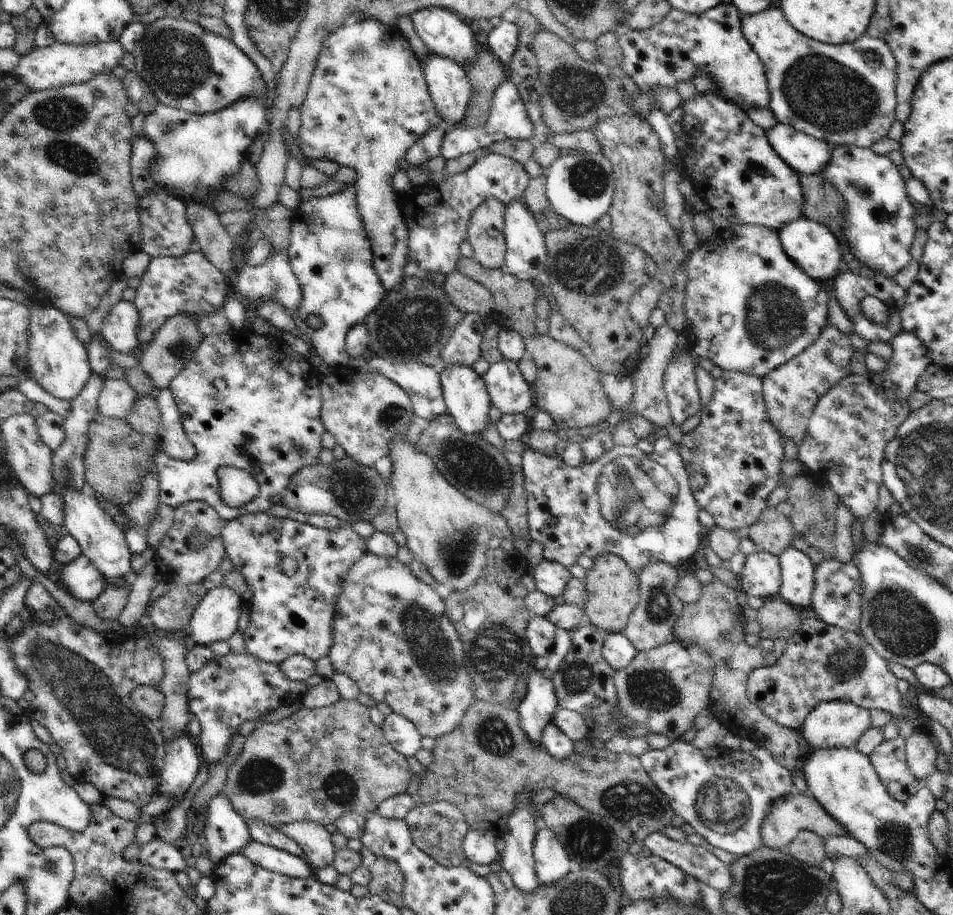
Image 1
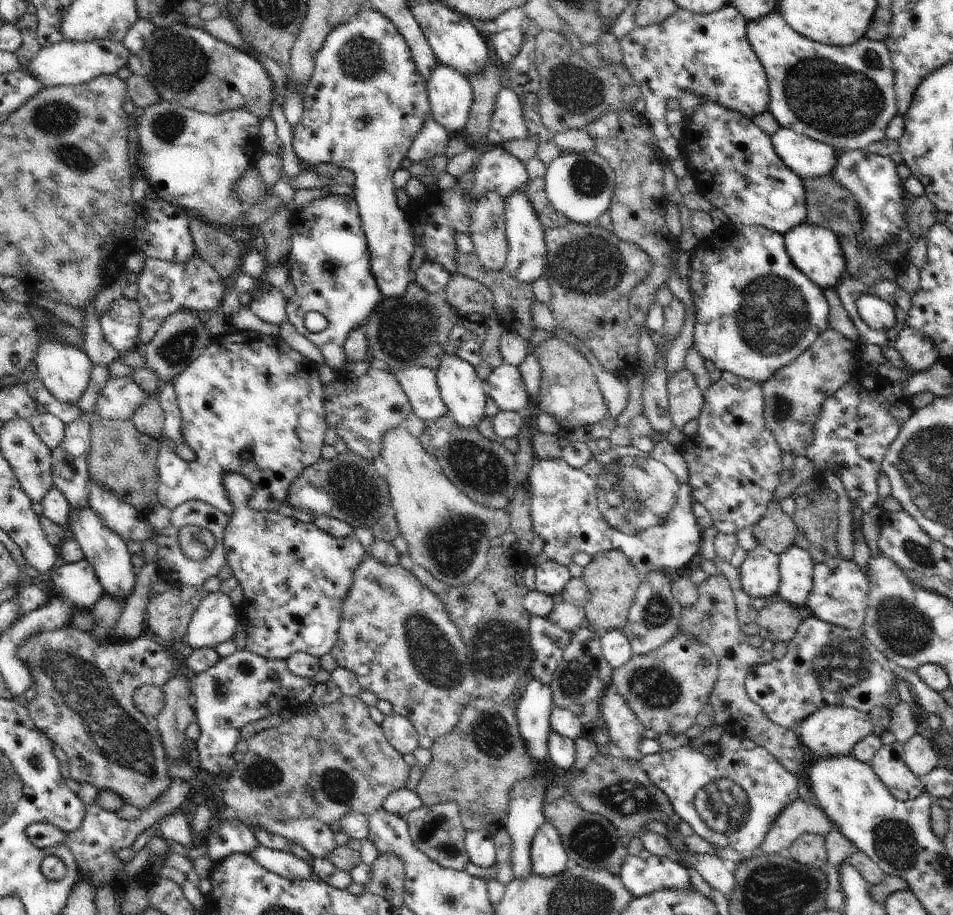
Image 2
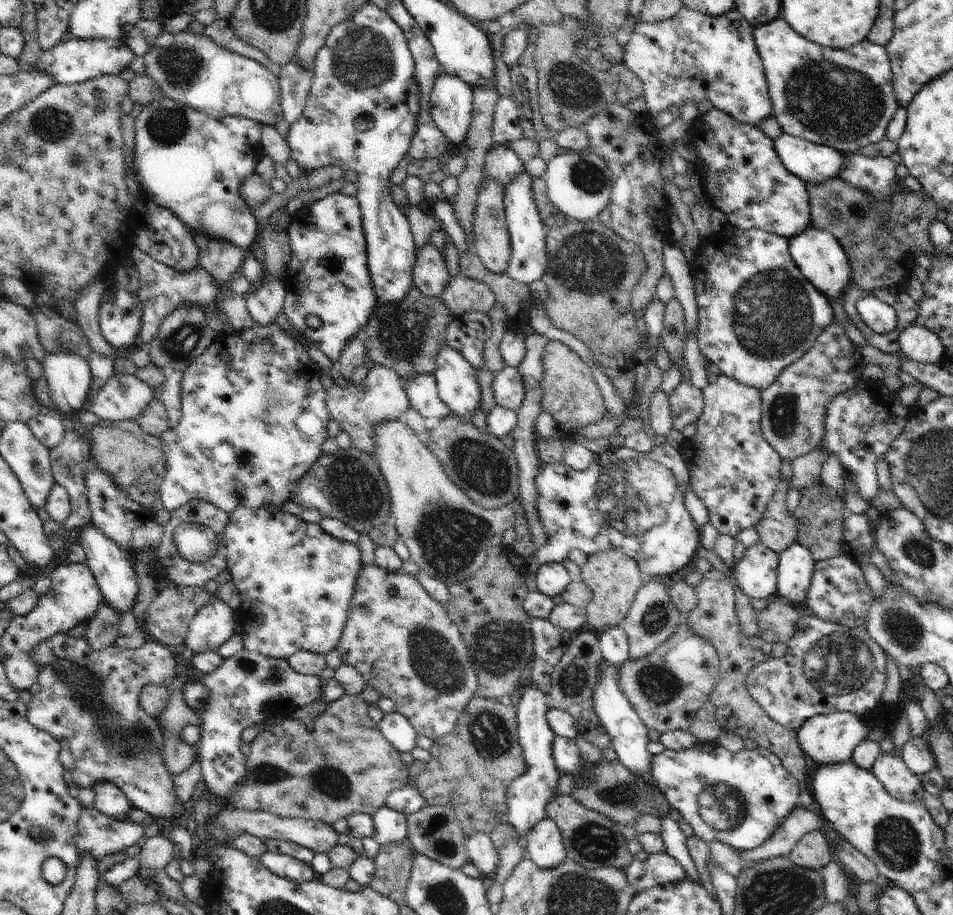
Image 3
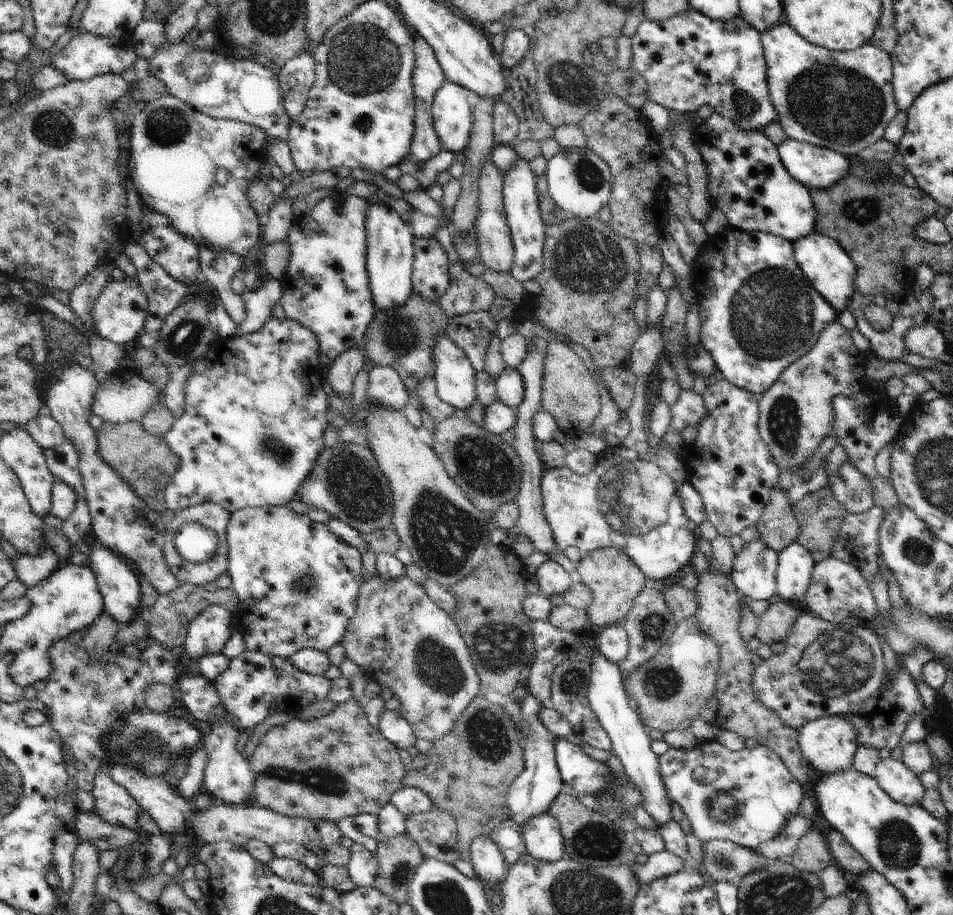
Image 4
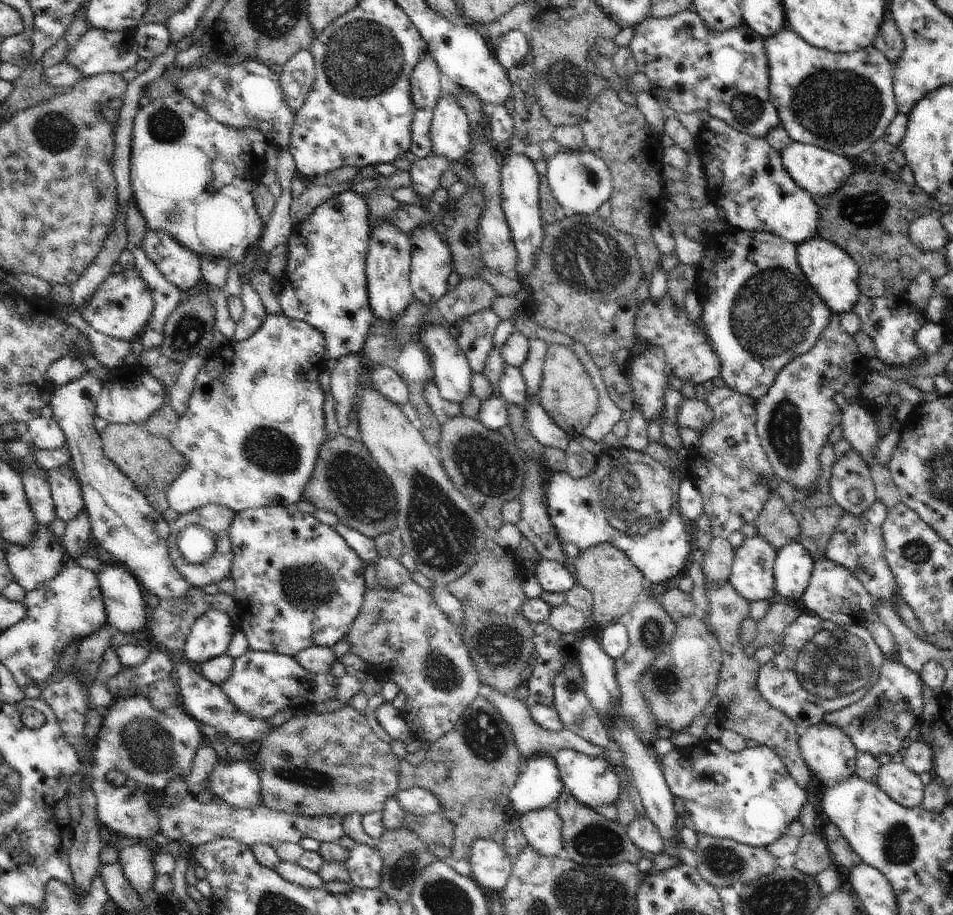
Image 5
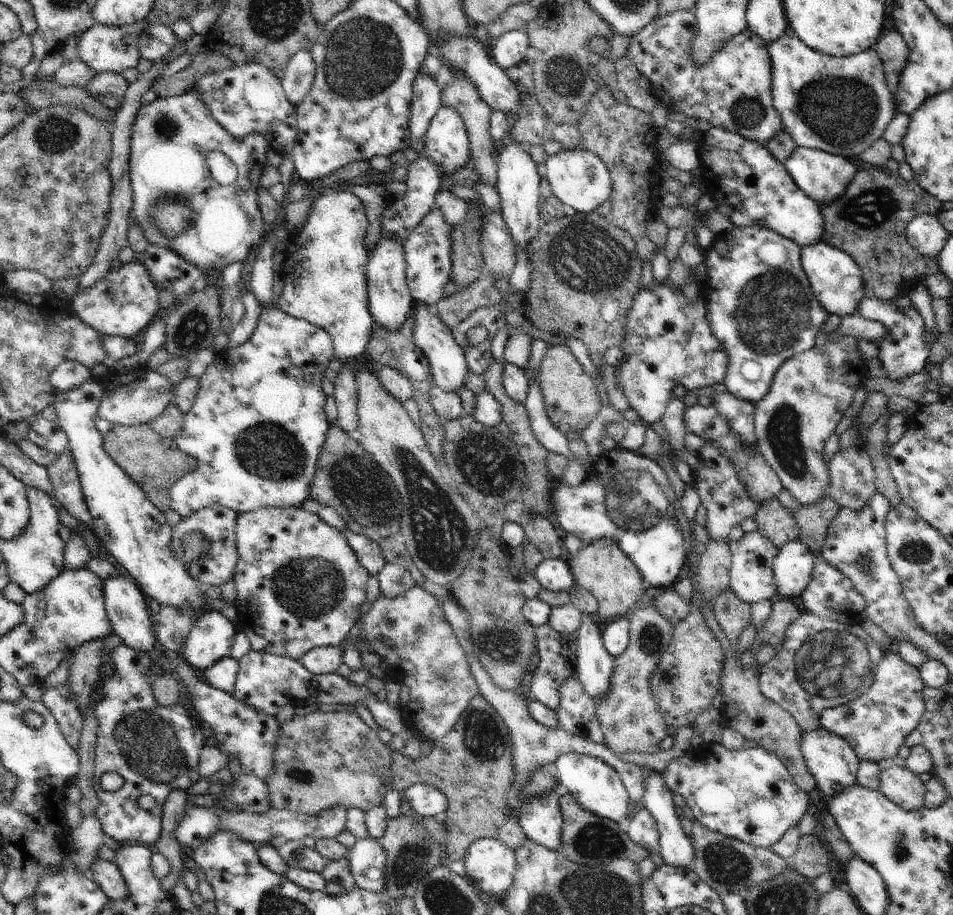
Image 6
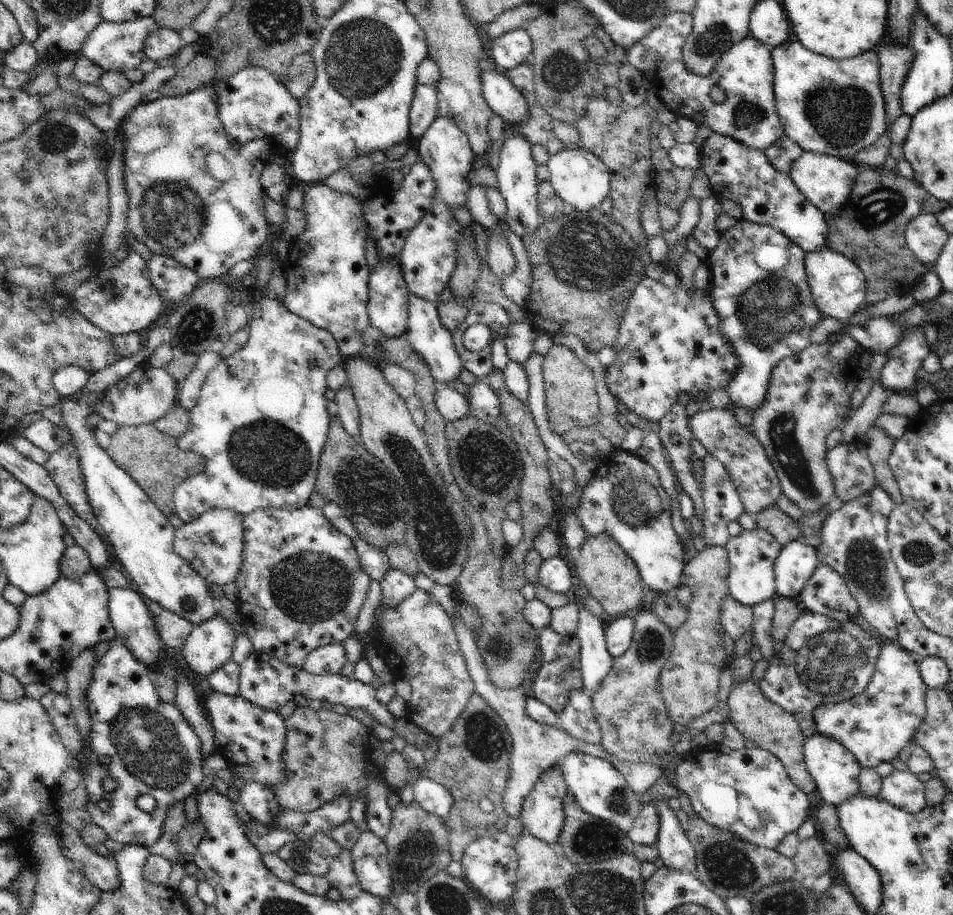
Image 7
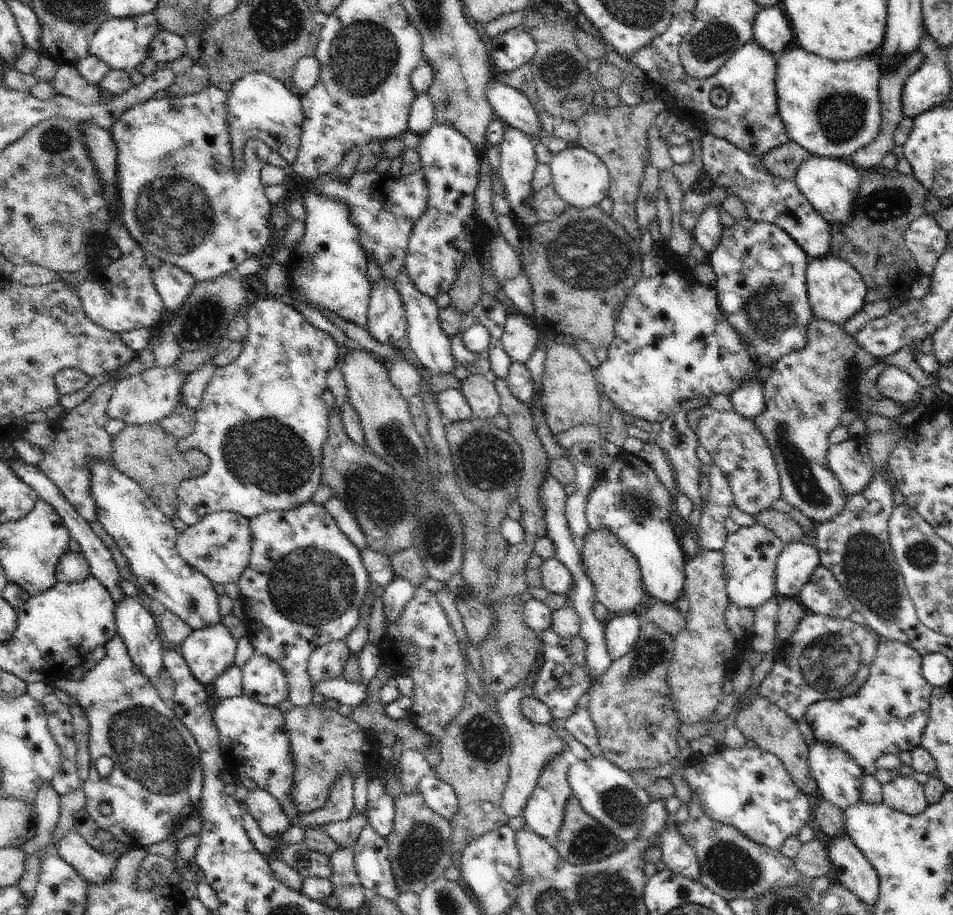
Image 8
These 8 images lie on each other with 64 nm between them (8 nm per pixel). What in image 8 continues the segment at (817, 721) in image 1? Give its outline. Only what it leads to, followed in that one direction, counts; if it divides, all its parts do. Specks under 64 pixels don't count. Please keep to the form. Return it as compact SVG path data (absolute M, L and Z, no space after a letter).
M815 740L814 744L809 746L808 768L810 768L810 774L817 782L817 791L823 800L842 810L846 810L846 808L850 808L853 804L858 804L861 801L862 780L864 780L865 774L848 752Z

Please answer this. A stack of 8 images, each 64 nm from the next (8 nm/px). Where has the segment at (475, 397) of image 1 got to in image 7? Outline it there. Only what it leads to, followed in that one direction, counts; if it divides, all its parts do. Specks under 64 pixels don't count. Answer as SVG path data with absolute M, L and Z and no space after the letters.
M408 290L408 328L406 331L408 342L418 352L418 356L428 363L431 373L438 385L448 385L458 379L465 369L464 362L456 350L452 340L453 332L444 328L439 317L437 303L424 300Z

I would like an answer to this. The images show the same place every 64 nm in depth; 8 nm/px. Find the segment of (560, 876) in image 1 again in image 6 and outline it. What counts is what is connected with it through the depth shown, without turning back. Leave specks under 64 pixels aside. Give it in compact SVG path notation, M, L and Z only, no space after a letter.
M556 786L544 798L528 798L521 803L516 814L527 838L548 850L561 847L563 816L559 802L563 791L562 786Z

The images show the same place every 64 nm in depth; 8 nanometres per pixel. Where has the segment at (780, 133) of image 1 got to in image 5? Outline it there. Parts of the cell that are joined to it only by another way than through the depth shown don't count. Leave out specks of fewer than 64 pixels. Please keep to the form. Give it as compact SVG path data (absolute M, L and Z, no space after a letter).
M792 142L780 152L784 168L800 188L805 188L813 198L818 196L832 196L838 192L846 182L849 176L854 174L854 161L848 157L818 148L814 145Z

